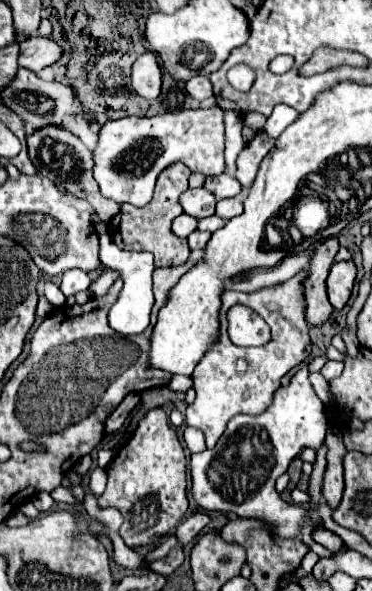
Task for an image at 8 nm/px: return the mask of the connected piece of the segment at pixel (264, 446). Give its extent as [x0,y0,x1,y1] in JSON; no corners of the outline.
[191,366,331,556]

